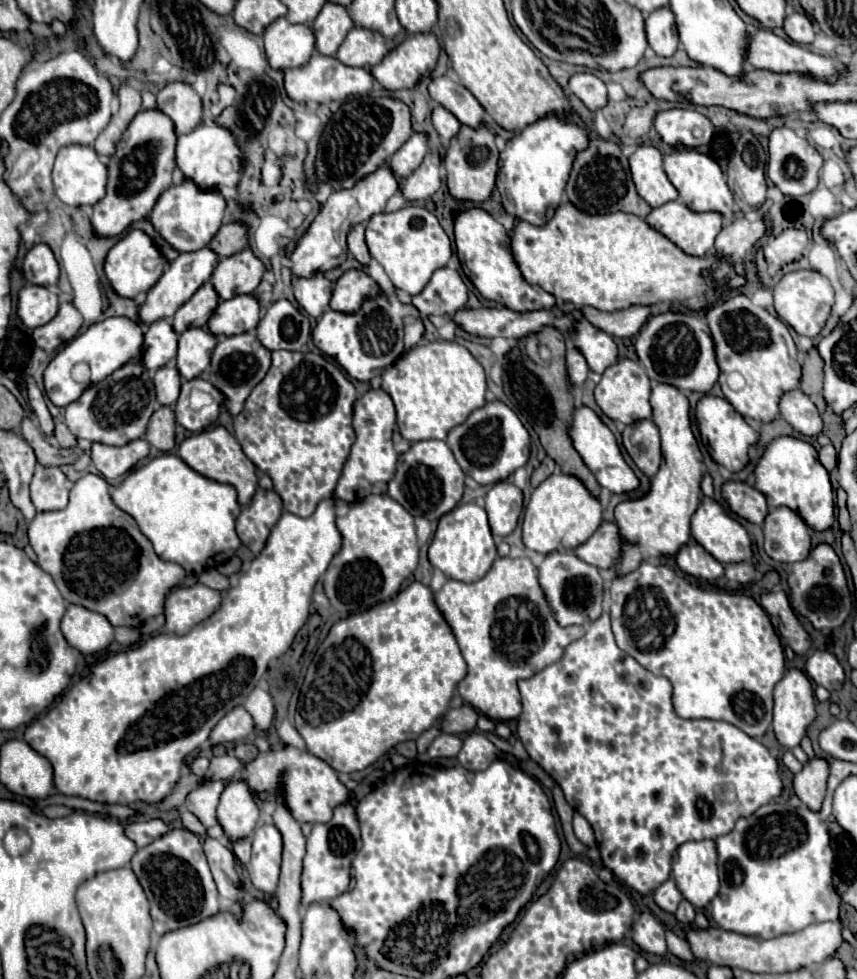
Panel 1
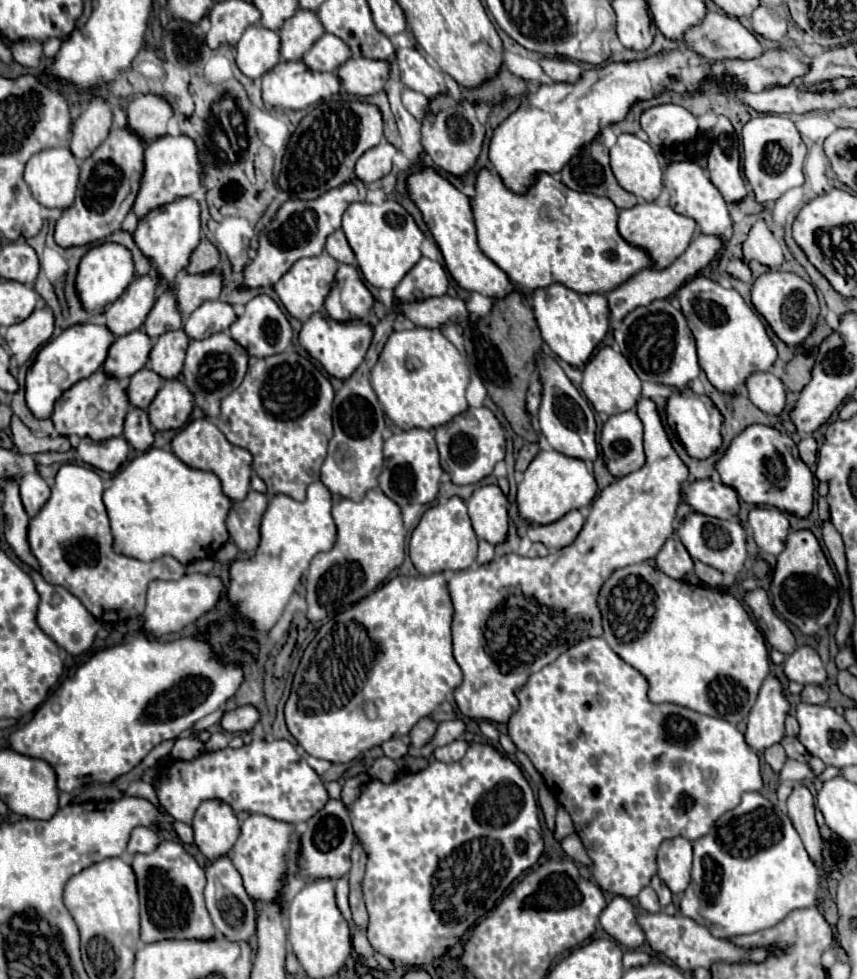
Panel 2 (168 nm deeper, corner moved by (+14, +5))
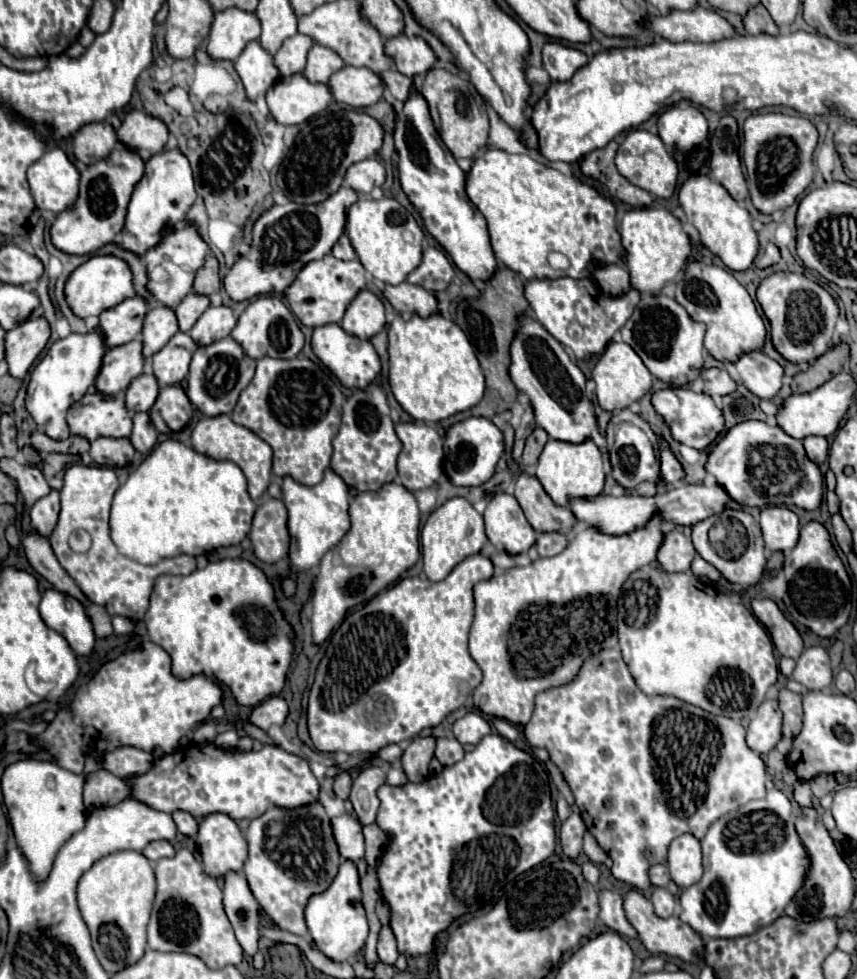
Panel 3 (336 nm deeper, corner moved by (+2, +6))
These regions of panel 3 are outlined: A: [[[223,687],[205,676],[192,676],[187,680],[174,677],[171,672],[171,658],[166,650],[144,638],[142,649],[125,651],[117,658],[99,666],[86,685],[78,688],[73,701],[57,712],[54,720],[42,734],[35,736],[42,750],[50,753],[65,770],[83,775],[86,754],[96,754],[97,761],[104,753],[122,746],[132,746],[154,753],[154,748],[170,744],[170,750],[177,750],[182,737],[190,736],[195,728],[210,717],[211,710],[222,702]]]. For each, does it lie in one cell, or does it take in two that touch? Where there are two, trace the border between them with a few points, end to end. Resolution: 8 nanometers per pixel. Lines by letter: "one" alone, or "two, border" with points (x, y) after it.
A: one

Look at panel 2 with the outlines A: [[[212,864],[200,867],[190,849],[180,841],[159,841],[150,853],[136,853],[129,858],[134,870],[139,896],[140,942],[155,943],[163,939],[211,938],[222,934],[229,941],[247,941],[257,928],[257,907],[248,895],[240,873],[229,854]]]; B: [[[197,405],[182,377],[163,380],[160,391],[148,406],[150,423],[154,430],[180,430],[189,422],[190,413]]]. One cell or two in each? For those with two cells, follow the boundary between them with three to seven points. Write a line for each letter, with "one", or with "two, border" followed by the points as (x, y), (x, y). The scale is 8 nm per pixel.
A: two, border (204, 868), (206, 880), (204, 885), (204, 904), (217, 933)
B: one

